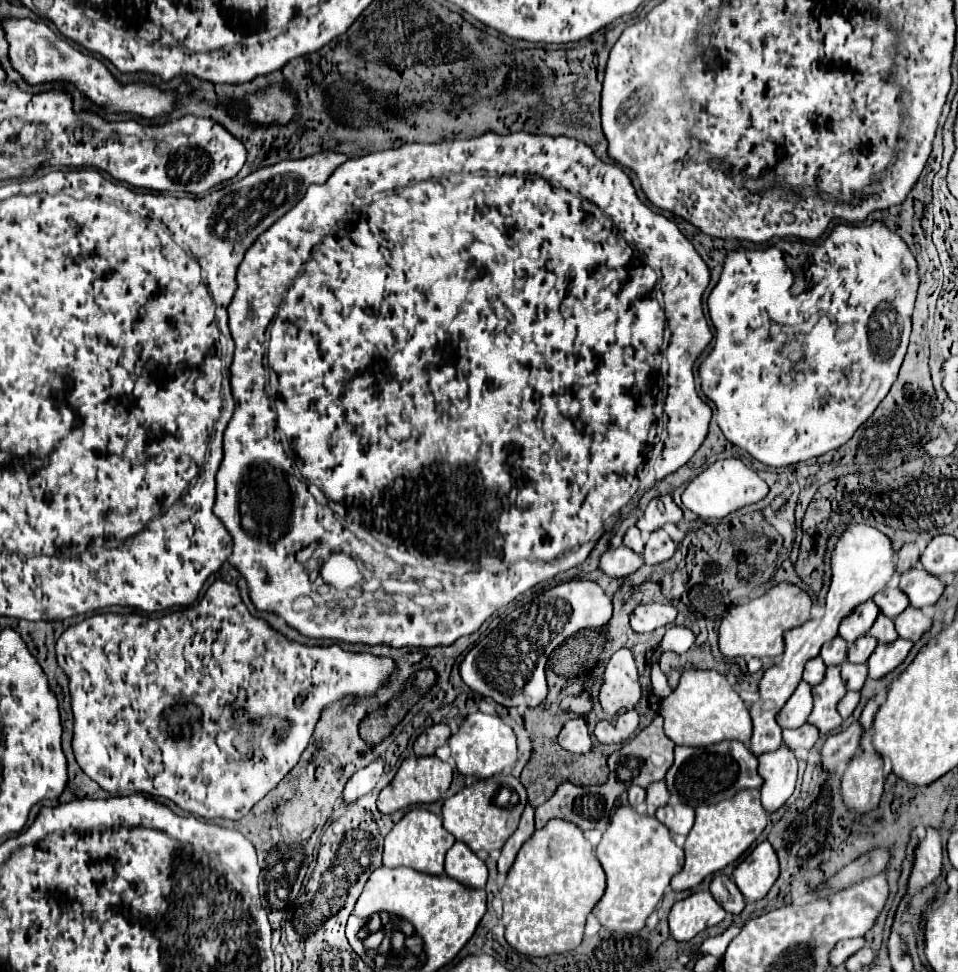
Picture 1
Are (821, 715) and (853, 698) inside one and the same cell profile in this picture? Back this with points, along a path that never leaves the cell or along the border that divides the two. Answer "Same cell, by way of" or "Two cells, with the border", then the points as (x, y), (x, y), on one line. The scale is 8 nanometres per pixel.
Two cells, with the border (844, 720), (837, 711), (837, 705), (839, 704), (839, 701), (841, 701), (841, 699), (843, 699), (843, 697), (848, 692)

